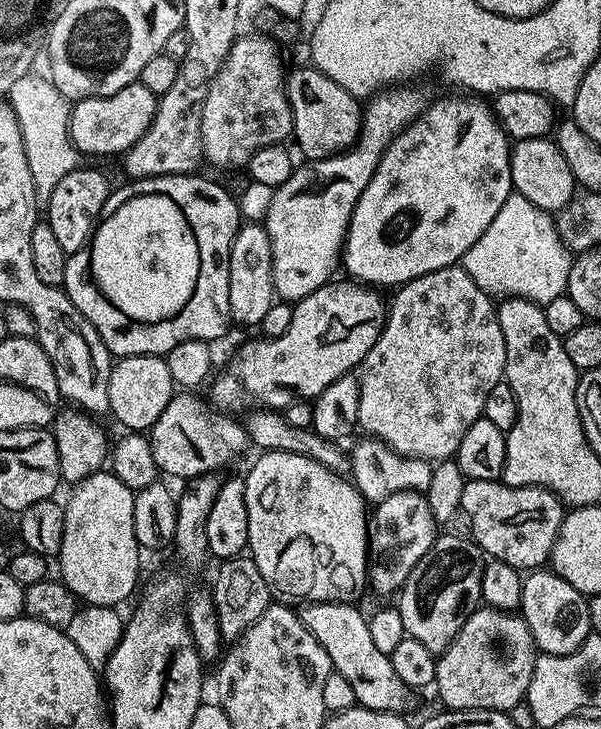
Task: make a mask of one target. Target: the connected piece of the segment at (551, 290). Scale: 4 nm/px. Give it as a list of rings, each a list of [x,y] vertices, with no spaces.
[[[513,191],[502,202],[494,222],[486,226],[486,234],[466,250],[462,267],[474,282],[486,293],[496,298],[519,298],[545,305],[554,298],[565,295],[572,269],[573,257],[556,230],[557,223],[547,212],[543,212],[530,198]]]

